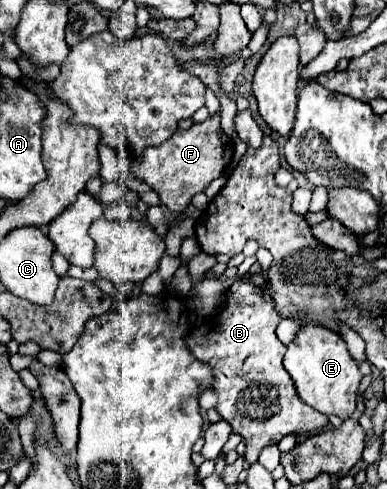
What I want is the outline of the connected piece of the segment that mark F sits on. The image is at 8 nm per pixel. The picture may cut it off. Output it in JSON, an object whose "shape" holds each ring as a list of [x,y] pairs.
{"shape":[[[215,112],[205,122],[193,124],[187,130],[177,130],[163,146],[147,148],[143,152],[143,166],[141,166],[141,180],[147,182],[157,194],[161,204],[169,208],[169,212],[179,220],[175,226],[169,228],[165,236],[167,254],[179,256],[181,242],[185,238],[195,236],[195,218],[185,216],[191,204],[191,198],[203,192],[215,178],[223,176],[223,170],[229,166],[233,158],[233,140],[221,128],[221,112]]]}

